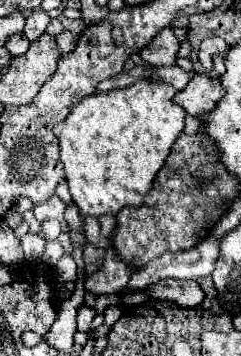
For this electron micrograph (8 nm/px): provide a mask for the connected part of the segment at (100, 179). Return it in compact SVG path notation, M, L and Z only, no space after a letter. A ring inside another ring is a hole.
M139 80L123 90L109 90L103 94L91 94L73 106L73 112L65 122L55 126L55 136L59 138L61 156L65 166L65 176L73 202L79 206L83 216L99 218L103 214L115 216L125 206L141 206L147 192L151 190L157 170L165 164L169 150L183 130L185 110L173 104L173 94L177 90L167 84L157 84L149 80Z

